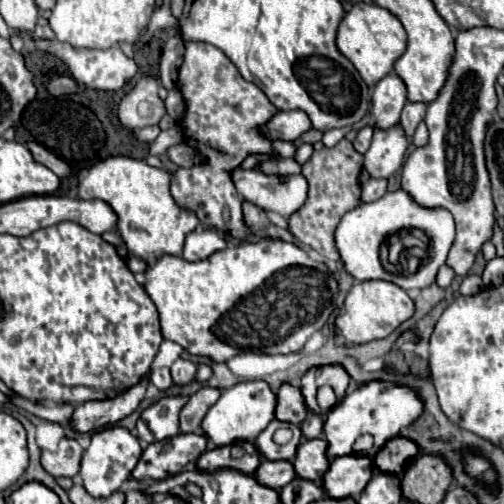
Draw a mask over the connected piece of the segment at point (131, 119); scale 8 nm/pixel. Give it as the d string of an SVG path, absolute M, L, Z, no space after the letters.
M142 75L118 105L118 119L128 129L158 125L164 113L164 103L158 97L158 81L152 75Z

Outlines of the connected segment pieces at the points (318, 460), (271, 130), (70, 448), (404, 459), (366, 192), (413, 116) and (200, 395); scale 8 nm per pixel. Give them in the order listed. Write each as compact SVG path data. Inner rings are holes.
M304 439L298 445L292 465L294 465L296 477L320 485L322 475L330 465L330 459L326 459L326 443L322 443L322 439L312 439L312 441Z
M278 111L266 127L262 127L262 133L270 139L282 139L282 141L296 141L300 139L308 129L312 129L312 123L304 111Z
M62 439L58 451L42 451L42 467L52 477L74 477L80 469L82 447L74 439Z
M396 437L390 443L386 443L374 457L374 465L378 471L382 473L390 473L390 475L402 475L404 471L404 463L406 467L414 461L414 457L418 455L416 445L410 439L404 437Z
M370 179L368 183L364 183L360 191L360 203L372 203L380 199L386 193L386 185L388 185L386 179Z
M406 103L404 111L402 111L402 129L406 131L408 137L414 137L414 131L416 131L416 125L424 119L424 113L426 113L426 105L424 103Z
M204 387L198 393L194 393L188 403L180 409L180 433L202 433L200 421L208 413L208 409L218 401L220 391Z

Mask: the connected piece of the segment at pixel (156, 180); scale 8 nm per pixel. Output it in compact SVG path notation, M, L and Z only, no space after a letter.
M110 157L96 163L78 185L78 199L102 199L118 215L116 231L130 255L154 263L162 255L180 255L184 239L196 229L198 219L190 211L182 211L170 195L170 173L154 169L144 161L130 157Z

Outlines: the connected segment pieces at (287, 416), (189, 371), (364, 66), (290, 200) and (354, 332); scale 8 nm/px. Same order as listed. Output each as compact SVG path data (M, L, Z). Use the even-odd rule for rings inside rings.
M284 383L276 393L276 419L292 425L300 425L306 417L306 403L298 387Z
M176 359L170 367L172 371L172 379L176 385L188 385L190 381L194 381L196 375L196 365L188 359Z
M356 3L340 21L336 45L338 45L338 51L356 67L362 81L368 87L374 87L380 79L384 79L392 71L394 61L406 49L406 31L390 11L378 5Z
M238 169L234 173L238 193L260 209L280 213L290 219L308 199L308 181L302 175L288 175L282 183L279 176Z
M362 281L352 287L344 301L344 313L334 319L334 329L344 339L346 347L362 345L374 339L388 337L400 323L410 319L414 313L414 301L394 283L388 281Z

